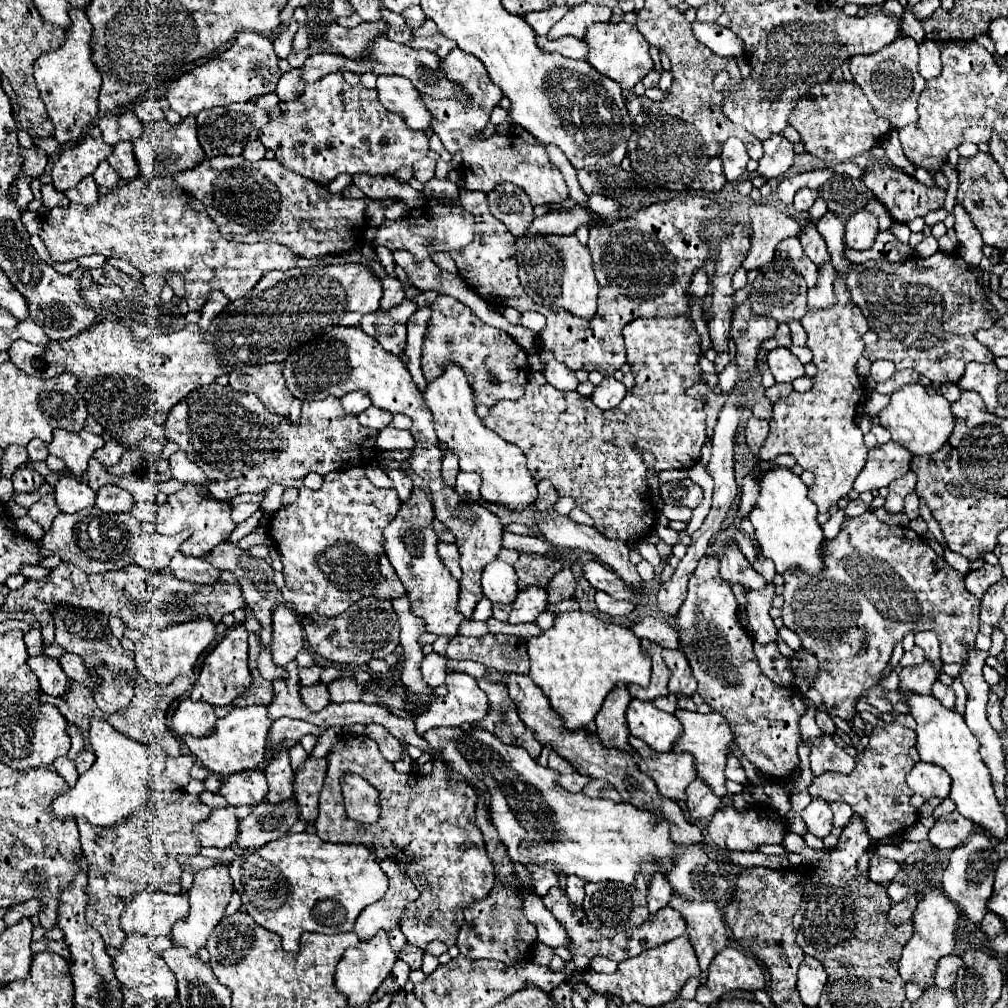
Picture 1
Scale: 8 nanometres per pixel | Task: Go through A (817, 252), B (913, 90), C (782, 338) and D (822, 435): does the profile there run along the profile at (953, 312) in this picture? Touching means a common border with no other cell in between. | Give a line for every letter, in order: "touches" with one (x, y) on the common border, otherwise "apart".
A: touches (824, 241)
B: apart
C: apart
D: touches (854, 304)

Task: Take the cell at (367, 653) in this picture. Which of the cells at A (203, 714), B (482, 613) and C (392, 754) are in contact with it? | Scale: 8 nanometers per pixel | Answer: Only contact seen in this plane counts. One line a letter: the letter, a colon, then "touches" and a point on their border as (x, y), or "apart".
A: apart
B: apart
C: apart

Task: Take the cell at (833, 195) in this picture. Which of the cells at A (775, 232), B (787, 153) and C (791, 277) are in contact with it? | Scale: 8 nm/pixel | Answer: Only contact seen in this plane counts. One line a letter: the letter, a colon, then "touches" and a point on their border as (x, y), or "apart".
A: apart
B: apart
C: apart

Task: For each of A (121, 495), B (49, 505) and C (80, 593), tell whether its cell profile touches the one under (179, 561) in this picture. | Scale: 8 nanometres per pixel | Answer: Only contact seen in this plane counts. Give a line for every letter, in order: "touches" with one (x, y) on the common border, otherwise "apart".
A: apart
B: apart
C: touches (200, 582)

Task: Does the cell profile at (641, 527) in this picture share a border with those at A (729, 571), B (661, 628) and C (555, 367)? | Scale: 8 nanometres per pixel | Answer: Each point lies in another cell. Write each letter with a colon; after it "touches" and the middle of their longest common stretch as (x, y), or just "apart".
A: apart
B: apart
C: touches (554, 386)

